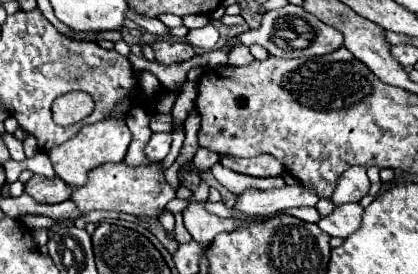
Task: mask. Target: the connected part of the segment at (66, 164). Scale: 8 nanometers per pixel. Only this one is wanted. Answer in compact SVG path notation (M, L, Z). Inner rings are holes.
M104 119L100 123L82 127L72 139L68 139L62 145L50 149L48 157L54 165L56 175L62 181L66 181L72 187L80 187L80 185L86 183L90 167L96 167L96 165L102 165L102 163L108 163L108 161L110 163L120 163L124 159L126 151L128 151L130 139L132 139L130 129L126 127L124 119Z

